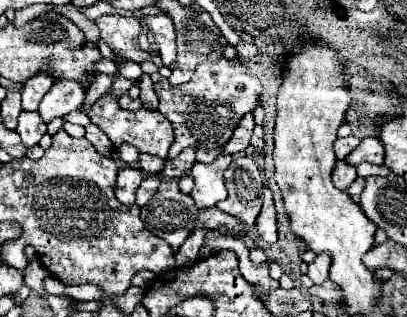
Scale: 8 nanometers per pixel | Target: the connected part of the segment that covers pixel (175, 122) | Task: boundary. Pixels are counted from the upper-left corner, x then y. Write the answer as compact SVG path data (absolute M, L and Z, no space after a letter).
M217 59L217 61L205 61L197 65L195 75L185 85L169 85L167 79L159 79L155 83L155 93L159 97L157 111L165 115L175 131L173 147L169 149L169 157L179 155L187 147L203 147L203 149L217 149L223 147L237 123L247 115L253 113L259 97L261 97L261 83L259 79L239 61L231 59Z

